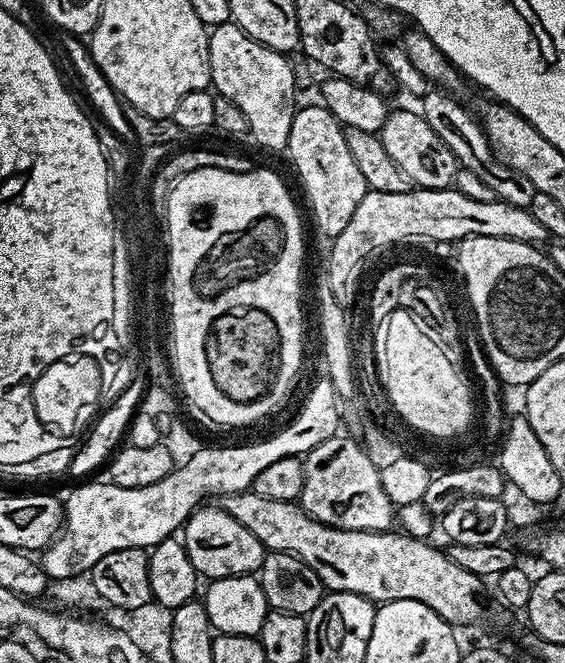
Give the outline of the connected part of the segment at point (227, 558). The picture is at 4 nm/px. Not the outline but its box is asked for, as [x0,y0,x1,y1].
[182,506,266,581]

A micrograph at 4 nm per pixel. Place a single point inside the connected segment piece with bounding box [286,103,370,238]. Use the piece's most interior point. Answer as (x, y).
(317, 146)

